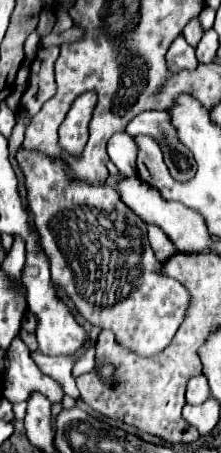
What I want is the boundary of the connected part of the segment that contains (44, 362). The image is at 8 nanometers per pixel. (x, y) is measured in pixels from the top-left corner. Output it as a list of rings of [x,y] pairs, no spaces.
[[[87,337],[85,345],[83,345],[79,351],[71,353],[71,355],[45,357],[45,355],[41,355],[39,351],[35,351],[33,357],[35,357],[39,369],[41,369],[45,375],[49,375],[49,377],[53,377],[57,383],[61,383],[61,387],[63,387],[63,391],[65,391],[67,395],[71,395],[73,399],[79,399],[79,391],[77,391],[77,387],[75,387],[75,377],[73,377],[73,365],[87,353],[89,347],[91,347],[91,339]]]

